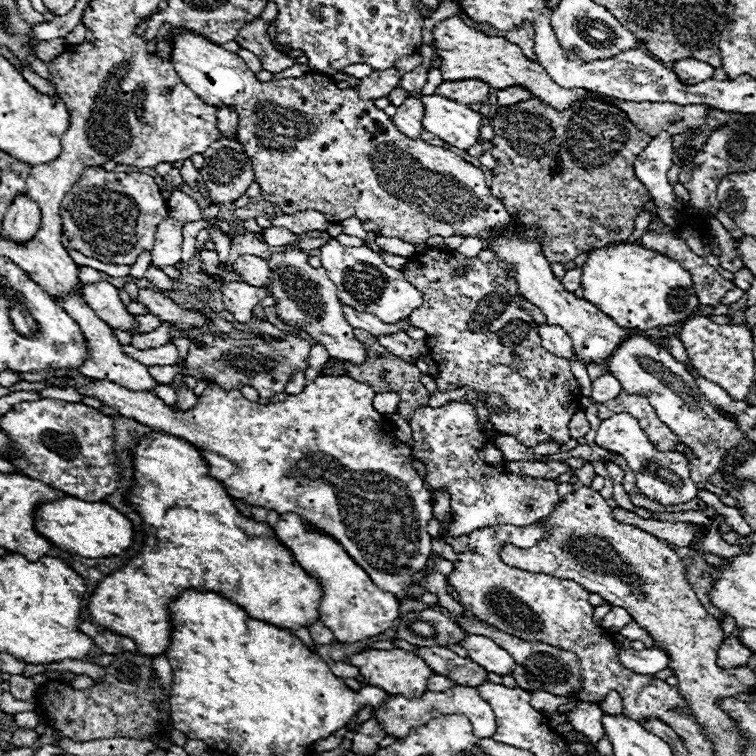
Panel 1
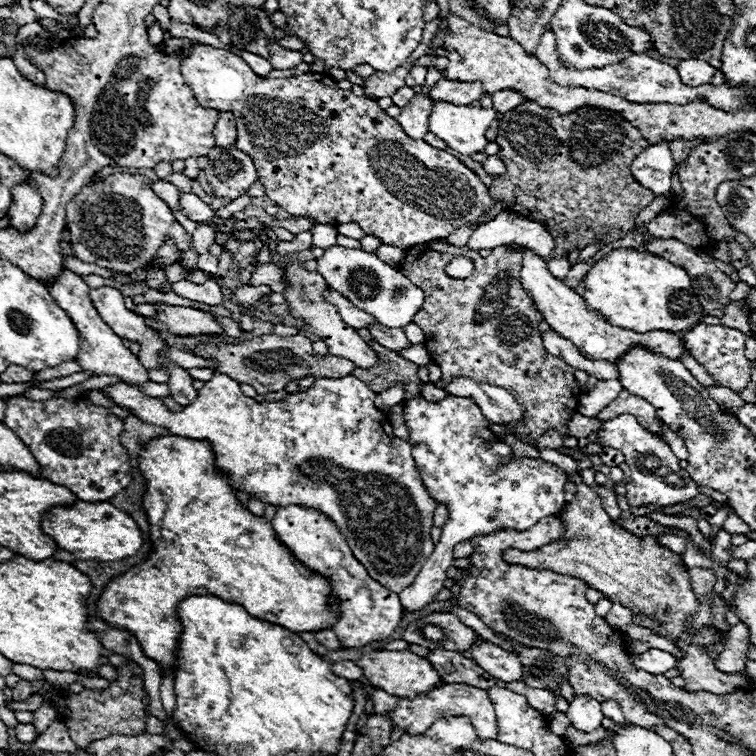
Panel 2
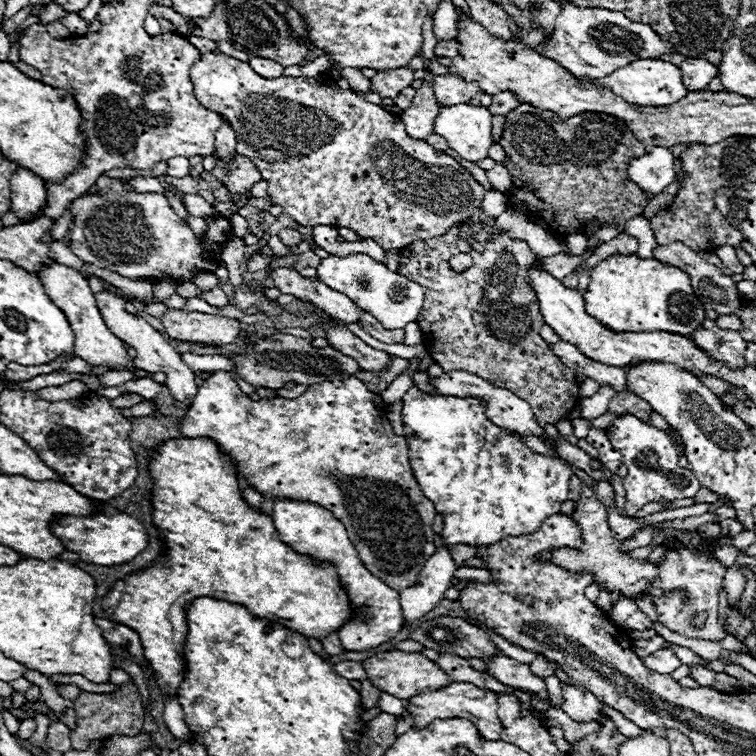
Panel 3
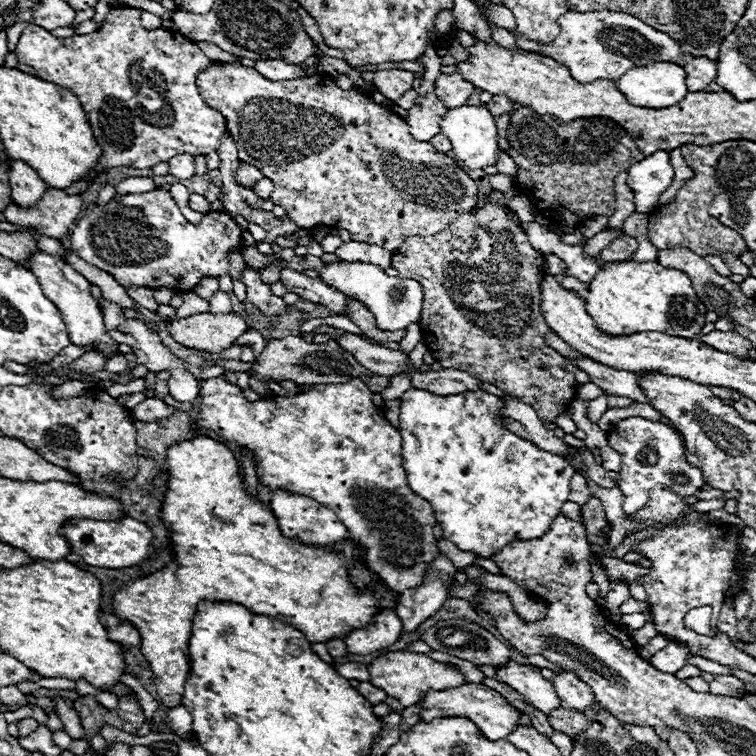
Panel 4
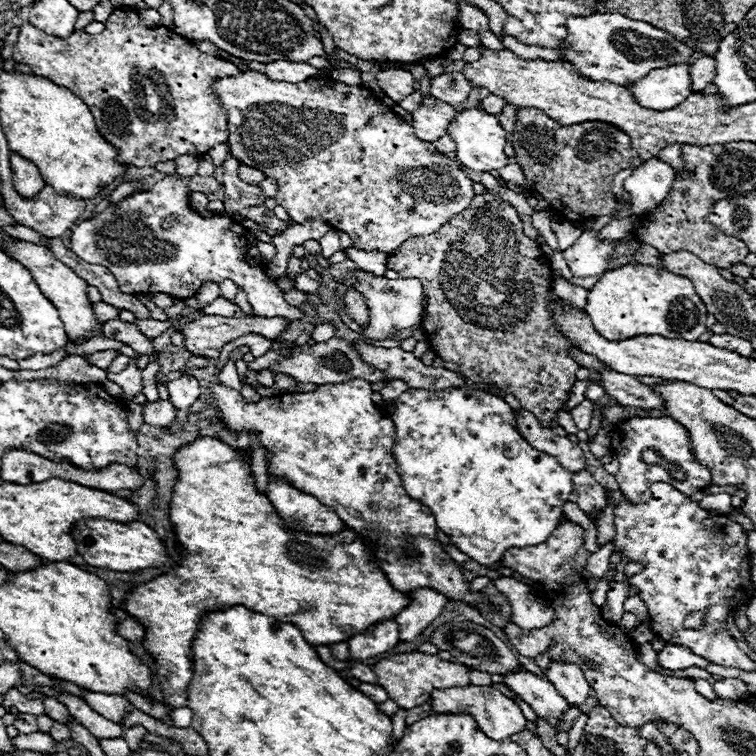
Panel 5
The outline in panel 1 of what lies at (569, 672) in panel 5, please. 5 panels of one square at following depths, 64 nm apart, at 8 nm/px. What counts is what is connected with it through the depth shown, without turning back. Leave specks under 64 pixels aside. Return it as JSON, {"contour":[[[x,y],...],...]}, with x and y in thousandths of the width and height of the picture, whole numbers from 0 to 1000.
{"contour":[[[762,929],[762,937],[751,942],[751,952],[757,963],[772,974],[778,974],[783,981],[794,979],[799,974],[796,963],[796,939],[788,929]]]}

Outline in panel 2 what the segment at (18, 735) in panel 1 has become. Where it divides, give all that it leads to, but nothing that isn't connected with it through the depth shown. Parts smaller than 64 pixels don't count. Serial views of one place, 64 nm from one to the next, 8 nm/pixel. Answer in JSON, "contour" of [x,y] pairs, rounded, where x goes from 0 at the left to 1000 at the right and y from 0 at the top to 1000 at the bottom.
{"contour":[[[24,958],[19,968],[26,981],[45,981],[45,958]]]}

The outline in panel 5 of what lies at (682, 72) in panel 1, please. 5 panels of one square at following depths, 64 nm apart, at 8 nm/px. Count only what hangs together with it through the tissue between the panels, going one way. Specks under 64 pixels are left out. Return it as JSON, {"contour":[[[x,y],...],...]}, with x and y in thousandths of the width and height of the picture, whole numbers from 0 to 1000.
{"contour":[[[929,74],[913,87],[913,103],[915,103],[918,122],[942,111],[944,101],[947,101],[947,79],[939,74]]]}

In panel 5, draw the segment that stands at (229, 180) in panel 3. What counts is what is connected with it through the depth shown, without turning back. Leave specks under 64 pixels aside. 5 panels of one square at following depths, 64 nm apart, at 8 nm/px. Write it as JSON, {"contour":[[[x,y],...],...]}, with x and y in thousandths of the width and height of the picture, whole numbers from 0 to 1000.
{"contour":[[[317,220],[315,222],[315,233],[317,233],[317,238],[323,238],[328,243],[341,243],[344,238],[352,235],[349,228],[344,228],[341,222],[333,222],[333,220]]]}

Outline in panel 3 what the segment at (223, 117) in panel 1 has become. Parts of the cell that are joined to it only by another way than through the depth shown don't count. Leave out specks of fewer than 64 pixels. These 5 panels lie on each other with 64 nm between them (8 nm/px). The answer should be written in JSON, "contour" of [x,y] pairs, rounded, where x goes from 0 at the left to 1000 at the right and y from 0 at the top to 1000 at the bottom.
{"contour":[[[294,159],[294,167],[286,175],[286,204],[296,214],[304,214],[307,206],[312,204],[312,175],[302,164],[302,159]]]}

